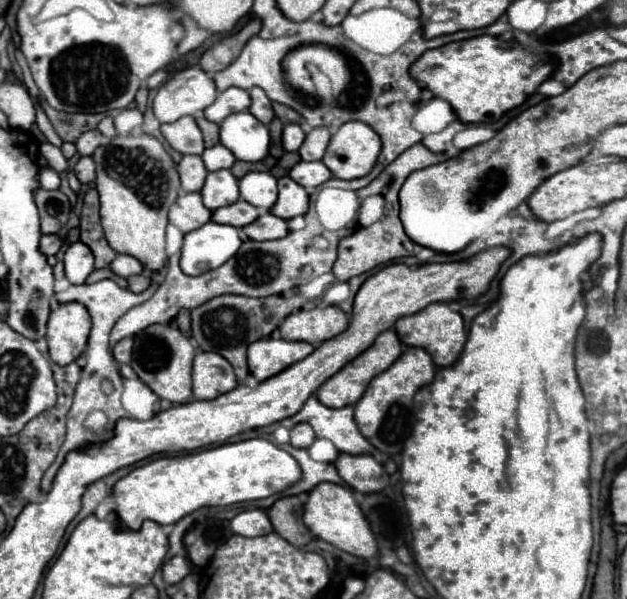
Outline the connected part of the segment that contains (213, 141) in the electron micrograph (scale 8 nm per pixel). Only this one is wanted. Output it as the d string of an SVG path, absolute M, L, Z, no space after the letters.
M196 118L196 122L198 122L198 126L200 126L200 130L202 130L202 134L204 134L204 144L210 148L210 146L216 146L218 142L220 142L220 138L218 138L218 124L214 124L214 122L210 122L210 120L206 120L206 118Z

